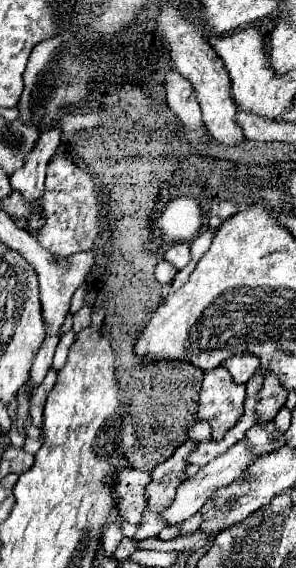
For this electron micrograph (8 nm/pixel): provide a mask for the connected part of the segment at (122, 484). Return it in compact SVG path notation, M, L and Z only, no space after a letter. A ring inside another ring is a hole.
M122 469L116 481L116 493L120 493L120 515L124 521L138 525L144 517L146 501L146 485L152 481L150 473L138 469Z

